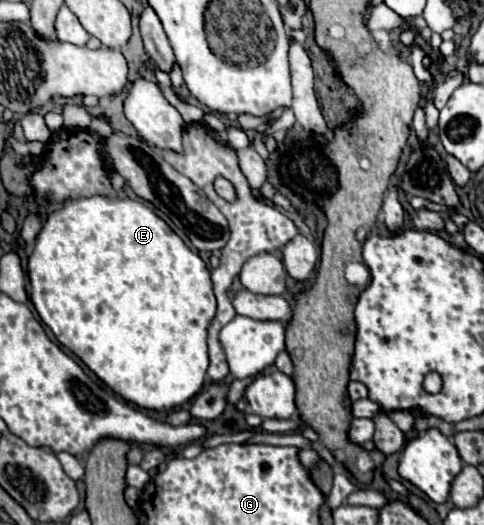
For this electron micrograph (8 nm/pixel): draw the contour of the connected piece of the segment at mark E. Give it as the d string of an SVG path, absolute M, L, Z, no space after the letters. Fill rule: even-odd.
M99 195L65 203L61 209L53 211L47 217L41 233L37 235L33 253L29 257L29 281L31 281L30 300L33 301L41 321L53 331L53 335L57 337L61 345L65 345L71 353L75 353L105 385L109 385L125 401L135 403L137 407L143 407L143 409L169 411L191 401L203 389L203 383L207 377L207 365L209 365L207 329L217 311L217 301L215 301L215 293L211 285L211 271L205 265L205 261L195 251L191 251L183 243L183 239L147 205L139 201L131 201L127 197L119 199L119 197L99 197Z

